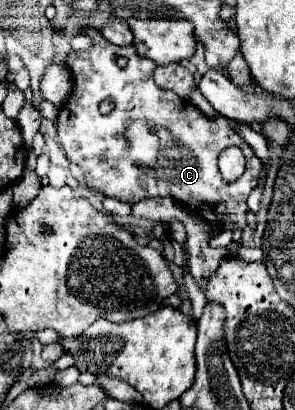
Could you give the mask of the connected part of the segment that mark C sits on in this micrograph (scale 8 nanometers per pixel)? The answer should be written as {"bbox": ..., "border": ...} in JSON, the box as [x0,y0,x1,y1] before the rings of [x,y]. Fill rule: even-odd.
{"bbox":[58,30,262,232],"border":[[[82,30],[82,32],[94,40],[94,46],[88,50],[72,50],[68,54],[66,64],[74,76],[74,90],[64,110],[60,110],[58,114],[58,136],[68,160],[82,168],[88,188],[130,204],[136,204],[150,196],[170,196],[178,204],[186,206],[188,212],[198,214],[216,232],[222,232],[228,222],[236,224],[236,228],[242,230],[246,226],[246,212],[248,212],[246,200],[260,180],[262,162],[236,132],[234,122],[224,116],[208,118],[192,102],[180,98],[172,90],[158,88],[152,78],[152,70],[156,68],[156,64],[136,54],[134,46],[126,48],[114,46],[96,30]],[[120,56],[128,58],[126,68],[118,68],[116,58]],[[106,98],[112,98],[116,106],[110,114],[104,116],[98,112],[98,106]],[[230,146],[238,146],[246,156],[246,172],[236,182],[228,184],[222,180],[218,172],[218,156],[224,148]]]}

